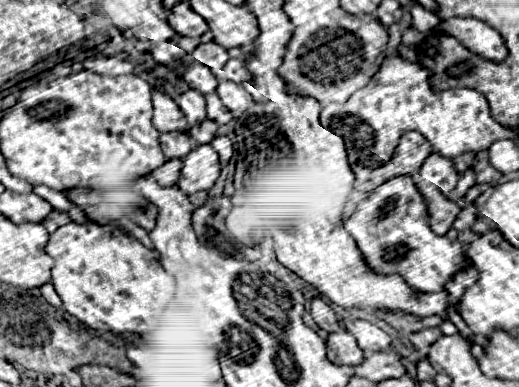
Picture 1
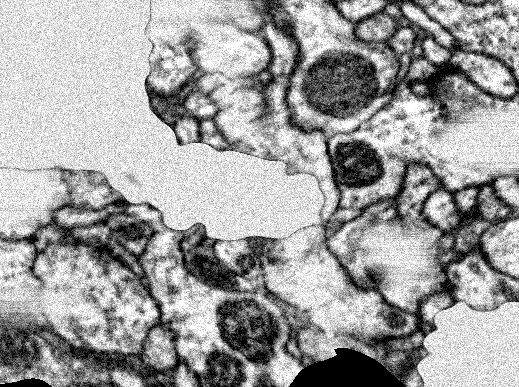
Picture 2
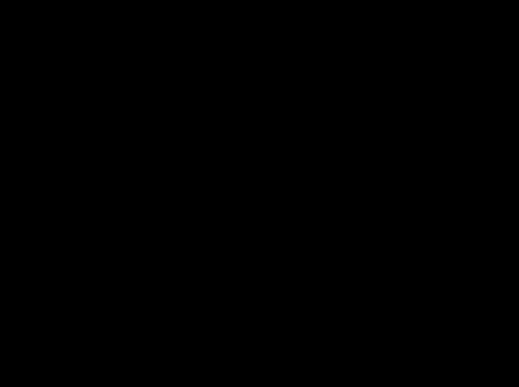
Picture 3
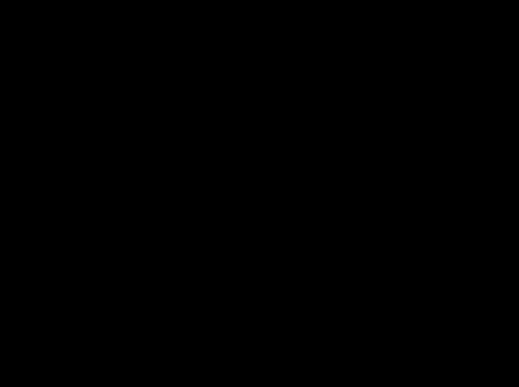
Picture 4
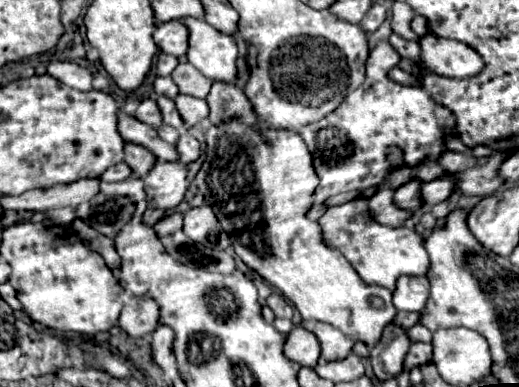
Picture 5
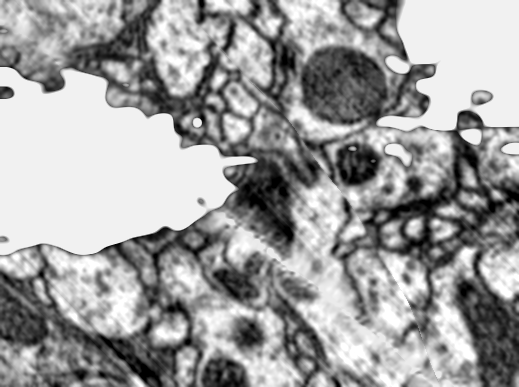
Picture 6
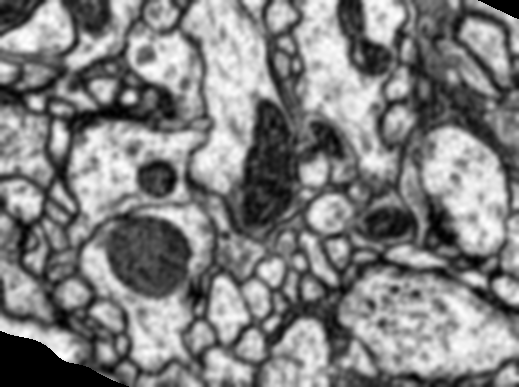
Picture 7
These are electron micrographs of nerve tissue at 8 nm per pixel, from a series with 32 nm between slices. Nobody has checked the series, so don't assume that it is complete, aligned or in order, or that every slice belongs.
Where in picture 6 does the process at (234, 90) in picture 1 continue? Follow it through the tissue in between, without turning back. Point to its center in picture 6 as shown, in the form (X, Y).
(235, 130)

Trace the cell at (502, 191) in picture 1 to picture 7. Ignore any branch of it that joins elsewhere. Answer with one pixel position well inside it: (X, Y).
(49, 30)

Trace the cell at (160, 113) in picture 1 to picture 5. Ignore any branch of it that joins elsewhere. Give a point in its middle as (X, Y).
(134, 131)

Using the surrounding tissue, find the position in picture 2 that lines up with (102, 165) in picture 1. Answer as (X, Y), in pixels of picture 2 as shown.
(93, 186)

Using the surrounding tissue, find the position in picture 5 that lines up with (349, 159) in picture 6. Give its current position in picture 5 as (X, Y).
(327, 141)

